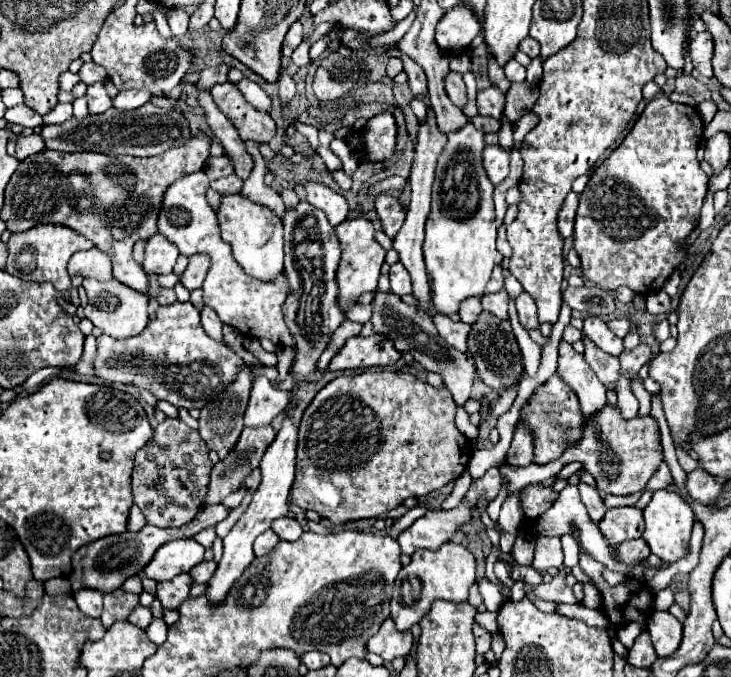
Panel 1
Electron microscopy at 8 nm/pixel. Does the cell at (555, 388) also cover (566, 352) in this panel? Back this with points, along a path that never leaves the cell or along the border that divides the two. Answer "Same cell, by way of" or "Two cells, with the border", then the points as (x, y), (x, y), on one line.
Two cells, with the border (557, 374), (564, 381), (564, 384), (567, 384), (574, 391), (574, 394), (576, 394), (581, 406), (581, 411), (583, 412), (585, 419)

